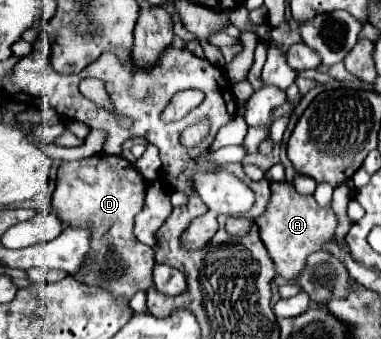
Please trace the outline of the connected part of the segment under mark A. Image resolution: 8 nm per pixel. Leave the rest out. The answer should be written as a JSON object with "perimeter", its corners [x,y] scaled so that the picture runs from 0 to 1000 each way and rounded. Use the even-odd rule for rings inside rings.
{"perimeter":[[[727,534],[711,540],[711,587],[696,628],[669,658],[706,758],[727,782],[727,811],[759,829],[790,811],[816,746],[843,740],[848,723],[874,705],[885,676],[885,628],[869,611],[837,611],[822,575],[790,575],[764,540]]]}

